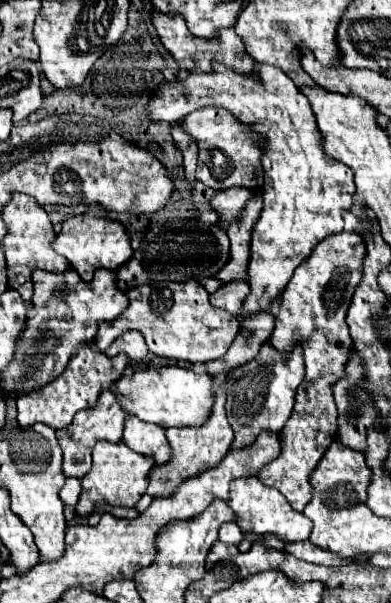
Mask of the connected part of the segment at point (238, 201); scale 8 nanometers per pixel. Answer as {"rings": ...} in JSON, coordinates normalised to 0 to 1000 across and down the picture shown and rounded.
{"rings":[[[593,310],[578,317],[563,317],[558,323],[542,327],[537,340],[542,347],[552,347],[563,357],[578,357],[583,363],[609,363],[619,343],[629,340],[629,333],[645,327],[645,317],[619,313],[619,310]]]}

